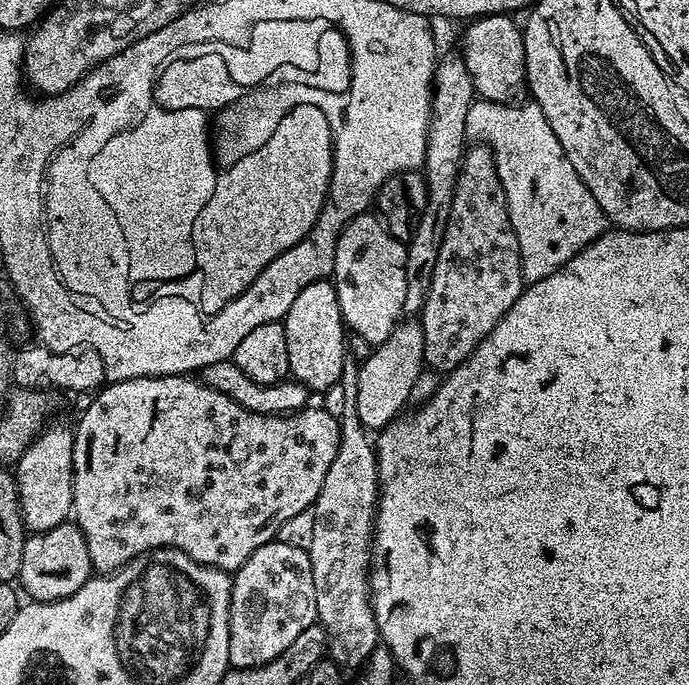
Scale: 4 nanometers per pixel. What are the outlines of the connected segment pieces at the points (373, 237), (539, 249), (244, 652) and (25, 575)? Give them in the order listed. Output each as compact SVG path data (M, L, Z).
M361 214L345 224L336 240L336 253L331 279L336 285L338 306L344 319L347 331L352 336L366 338L373 346L383 344L386 337L396 329L405 315L406 302L406 254L407 247L401 241L393 238L388 229L375 215Z
M477 99L468 112L466 130L469 141L483 141L492 149L500 181L508 195L508 213L512 229L518 238L520 265L524 267L525 281L531 282L554 274L584 247L603 236L606 231L606 217L590 190L583 184L582 178L575 172L574 166L570 164L554 130L550 130L539 104L527 103L513 106L511 103L496 104L493 100Z
M273 542L263 544L242 567L235 569L232 576L232 597L228 607L228 625L230 626L231 663L240 668L250 668L264 664L275 656L282 654L298 634L312 624L317 623L314 574L311 573L311 562L303 547L295 548L292 544Z
M74 522L59 524L45 532L32 532L25 539L18 580L19 583L24 583L24 588L32 595L29 597L33 601L61 600L77 592L93 575L86 538Z

